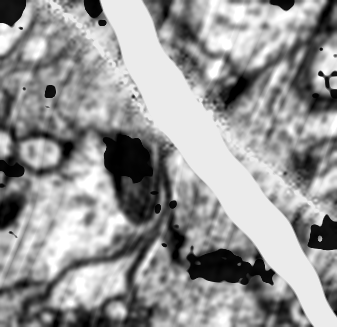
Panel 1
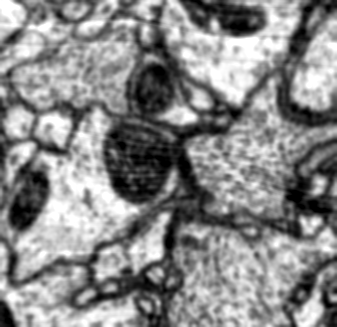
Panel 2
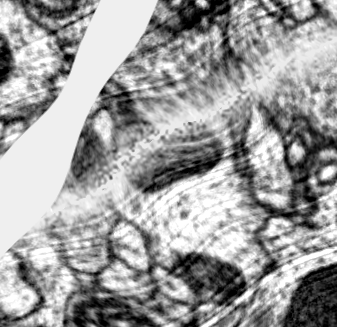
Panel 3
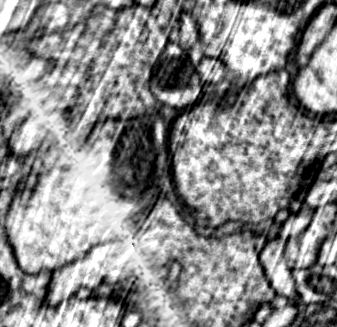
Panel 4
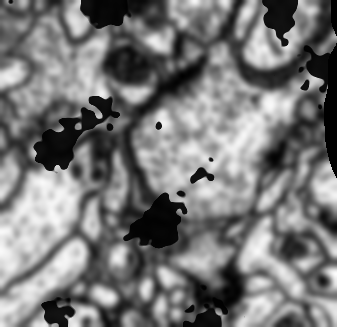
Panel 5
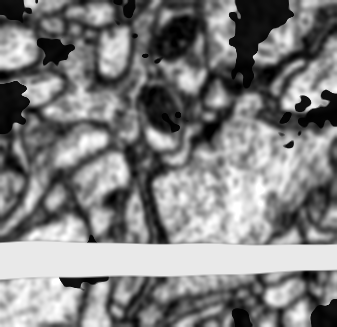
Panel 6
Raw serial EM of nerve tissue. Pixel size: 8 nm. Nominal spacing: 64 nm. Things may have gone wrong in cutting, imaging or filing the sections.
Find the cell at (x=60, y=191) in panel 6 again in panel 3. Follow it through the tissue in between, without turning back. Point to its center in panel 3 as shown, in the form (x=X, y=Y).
(x=130, y=243)

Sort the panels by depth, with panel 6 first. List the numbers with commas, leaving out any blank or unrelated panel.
6, 5, 4, 1, 2, 3

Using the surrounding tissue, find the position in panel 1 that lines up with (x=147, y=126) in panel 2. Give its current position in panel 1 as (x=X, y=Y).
(x=144, y=135)

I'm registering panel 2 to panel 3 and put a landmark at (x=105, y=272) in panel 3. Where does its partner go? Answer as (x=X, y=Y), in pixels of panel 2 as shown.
(x=21, y=94)

